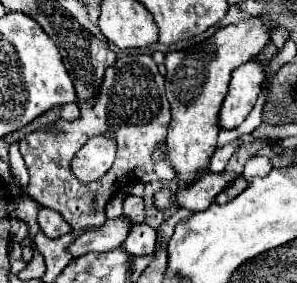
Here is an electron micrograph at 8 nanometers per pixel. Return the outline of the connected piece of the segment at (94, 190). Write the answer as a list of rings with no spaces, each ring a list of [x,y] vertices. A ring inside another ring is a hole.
[[[131,53],[119,57],[115,65],[105,69],[103,83],[93,99],[79,101],[79,117],[73,121],[57,119],[45,129],[37,129],[19,141],[21,155],[29,169],[27,195],[41,207],[55,209],[73,229],[101,227],[105,223],[105,195],[129,185],[131,181],[171,181],[175,169],[167,157],[167,131],[171,121],[171,105],[165,95],[163,75],[151,55]],[[111,131],[119,143],[119,151],[113,167],[105,177],[93,183],[81,183],[71,171],[71,159],[75,153],[97,135]],[[155,149],[163,149],[163,159],[153,161]]]

